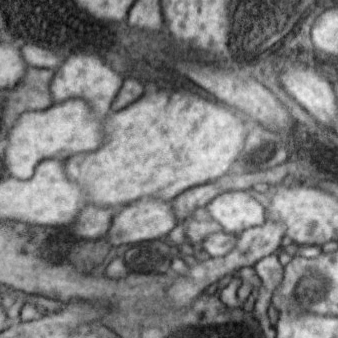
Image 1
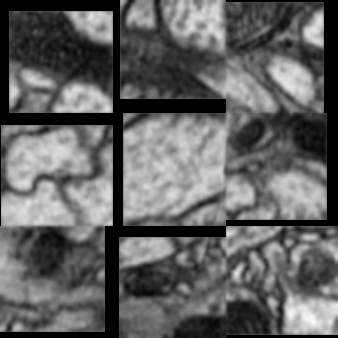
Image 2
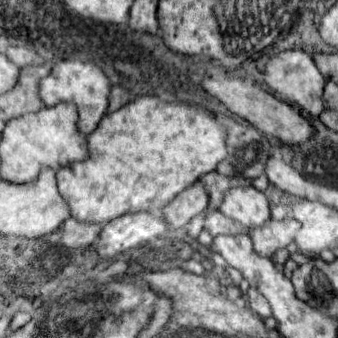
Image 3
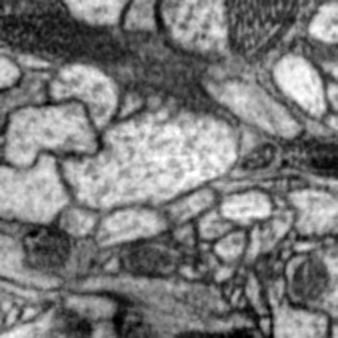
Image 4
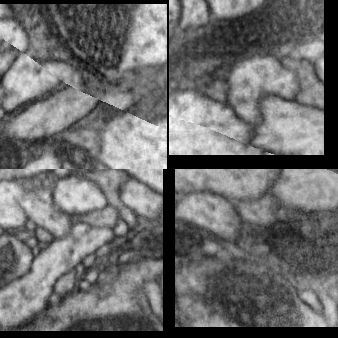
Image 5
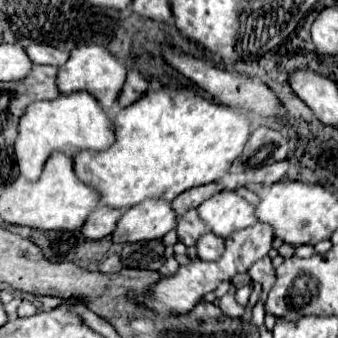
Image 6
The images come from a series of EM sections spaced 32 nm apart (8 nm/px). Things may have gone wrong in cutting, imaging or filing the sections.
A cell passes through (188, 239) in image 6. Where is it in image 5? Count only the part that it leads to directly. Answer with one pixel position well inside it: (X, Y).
(105, 219)

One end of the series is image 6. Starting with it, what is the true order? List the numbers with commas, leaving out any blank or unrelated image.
6, 1, 2, 4, 3, 5

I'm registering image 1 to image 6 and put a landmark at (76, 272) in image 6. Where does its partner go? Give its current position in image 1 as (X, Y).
(79, 276)

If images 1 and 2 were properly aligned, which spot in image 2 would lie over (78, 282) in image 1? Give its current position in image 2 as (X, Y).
(67, 292)

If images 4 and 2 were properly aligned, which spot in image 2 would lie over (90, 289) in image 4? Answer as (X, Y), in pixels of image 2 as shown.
(80, 298)

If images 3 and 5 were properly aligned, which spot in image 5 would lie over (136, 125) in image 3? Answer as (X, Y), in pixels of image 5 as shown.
(196, 116)

